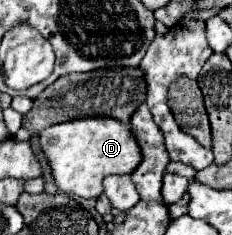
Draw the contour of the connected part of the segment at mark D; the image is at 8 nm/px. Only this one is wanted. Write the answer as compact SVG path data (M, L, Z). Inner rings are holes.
M80 118L50 126L40 134L40 148L50 164L58 190L80 198L98 198L102 194L104 176L130 174L142 158L136 140L130 134L130 124L112 118Z

